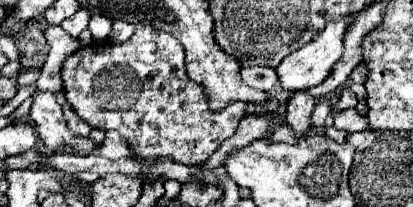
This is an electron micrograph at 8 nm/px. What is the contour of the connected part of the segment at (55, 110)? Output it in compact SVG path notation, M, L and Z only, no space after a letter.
M39 91L33 99L31 111L29 111L35 129L43 143L51 151L61 151L63 145L71 145L79 151L79 155L91 155L91 151L97 147L89 137L75 137L63 117L61 105L55 101L55 95L49 91Z

